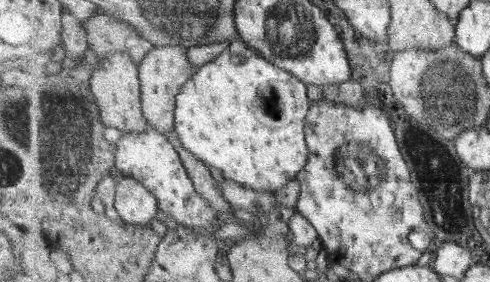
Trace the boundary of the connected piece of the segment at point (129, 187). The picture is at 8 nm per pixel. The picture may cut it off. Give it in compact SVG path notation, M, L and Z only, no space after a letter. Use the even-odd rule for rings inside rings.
M124 177L118 182L114 207L125 224L137 228L149 225L160 210L152 191L131 177Z

